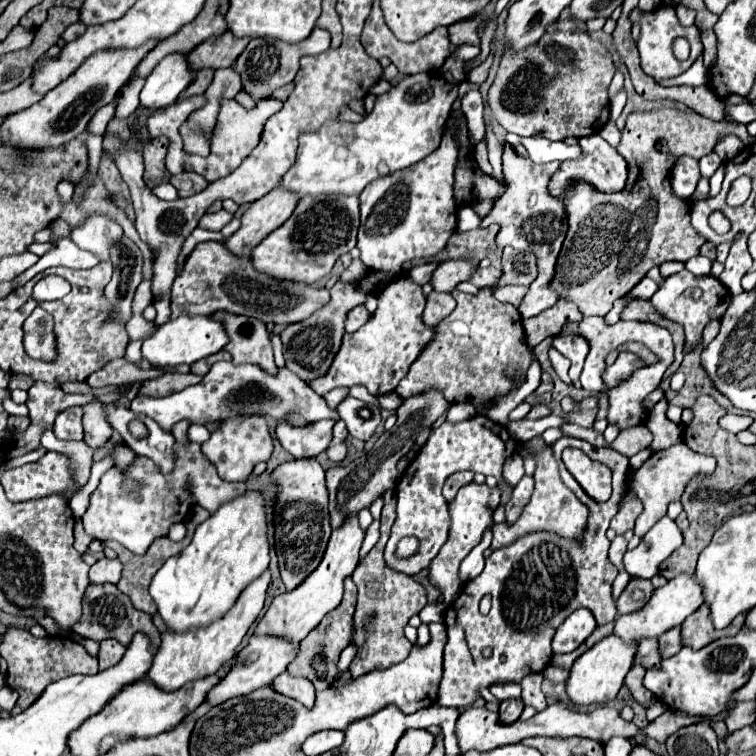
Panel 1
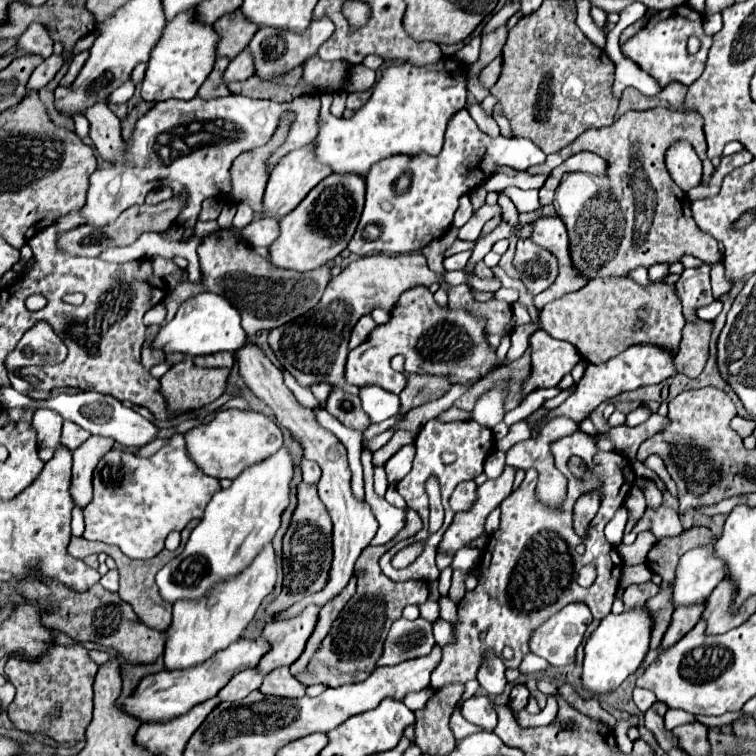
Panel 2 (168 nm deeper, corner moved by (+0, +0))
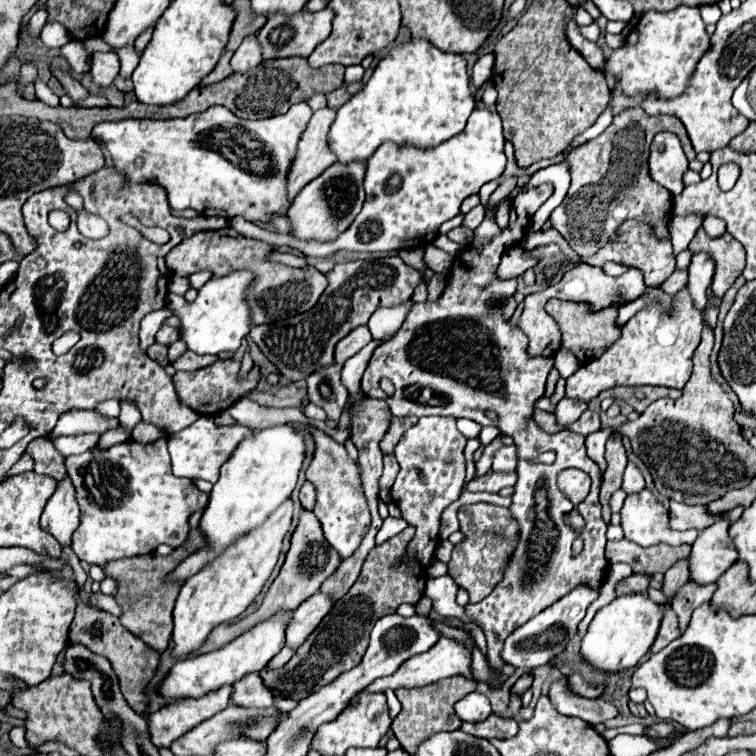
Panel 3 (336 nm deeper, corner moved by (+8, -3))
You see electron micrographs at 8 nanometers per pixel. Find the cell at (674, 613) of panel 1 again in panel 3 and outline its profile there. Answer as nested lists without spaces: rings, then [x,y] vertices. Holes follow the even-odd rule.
[[[720,519],[696,537],[690,553],[692,583],[714,583],[738,559],[728,529],[730,521]]]

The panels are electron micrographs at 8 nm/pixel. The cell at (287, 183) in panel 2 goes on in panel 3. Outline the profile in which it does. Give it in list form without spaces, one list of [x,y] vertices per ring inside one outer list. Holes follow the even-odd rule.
[[[324,107],[316,111],[298,143],[298,157],[288,175],[288,197],[294,199],[298,191],[318,177],[324,169],[336,163],[336,155],[328,147],[328,131],[336,119],[336,111]]]

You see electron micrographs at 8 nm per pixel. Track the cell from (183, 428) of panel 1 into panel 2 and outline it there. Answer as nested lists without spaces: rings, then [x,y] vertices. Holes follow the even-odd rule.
[[[188,356],[160,378],[160,392],[172,412],[200,410],[222,396],[230,370],[196,368]]]

